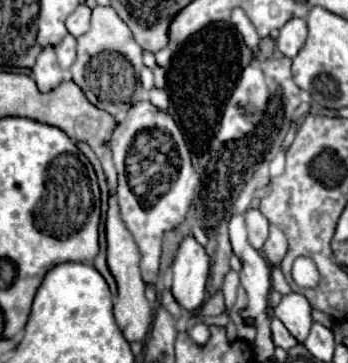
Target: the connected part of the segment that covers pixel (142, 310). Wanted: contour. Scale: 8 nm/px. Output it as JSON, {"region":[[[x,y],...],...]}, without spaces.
{"region":[[[110,195],[106,233],[108,233],[108,267],[110,267],[110,271],[112,271],[112,275],[116,277],[116,283],[118,283],[118,297],[116,297],[116,303],[114,303],[116,323],[118,323],[118,327],[120,327],[120,331],[122,331],[122,335],[126,337],[128,343],[144,341],[146,335],[148,335],[148,329],[150,329],[152,309],[150,309],[148,299],[146,299],[146,295],[144,295],[146,283],[144,283],[144,279],[142,279],[142,275],[140,275],[140,269],[138,269],[140,253],[138,253],[138,247],[136,247],[130,231],[126,229],[124,221],[120,219],[116,195]]]}

